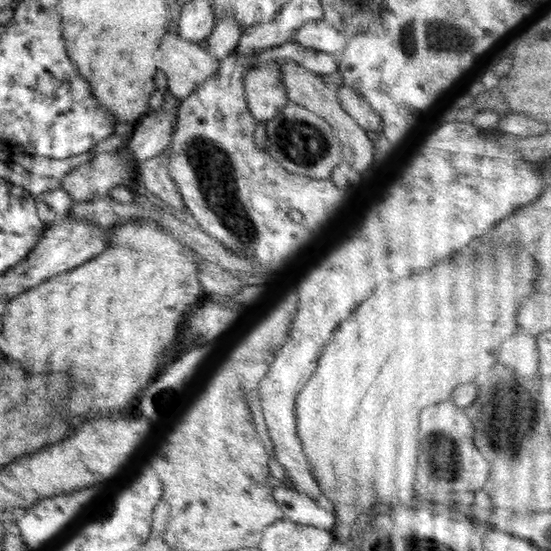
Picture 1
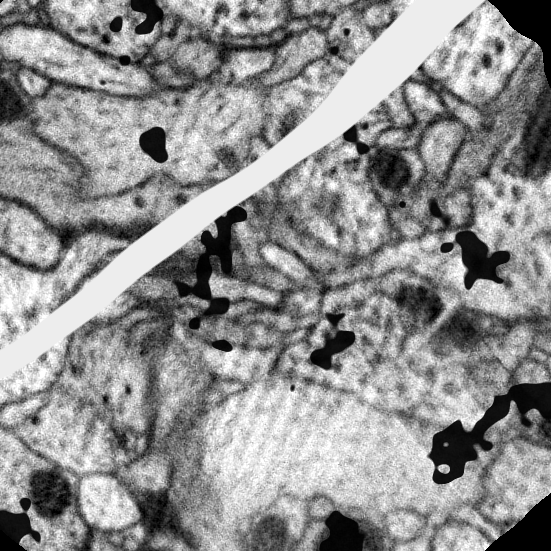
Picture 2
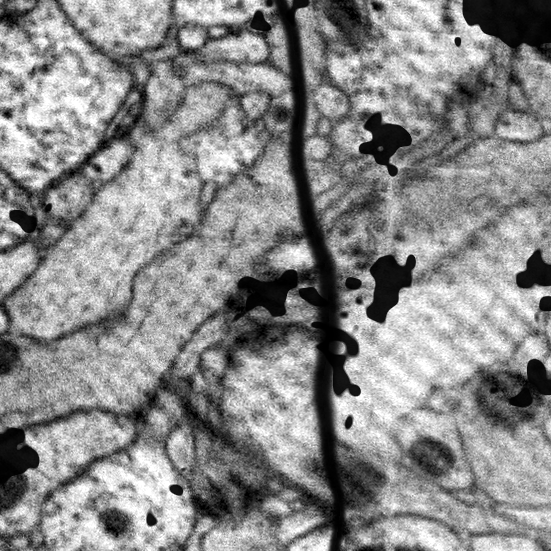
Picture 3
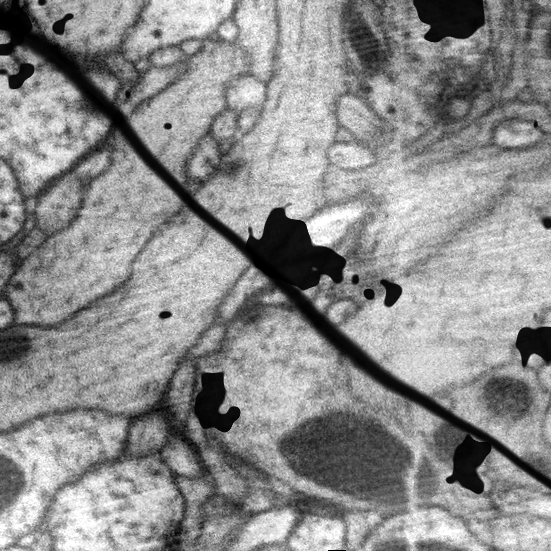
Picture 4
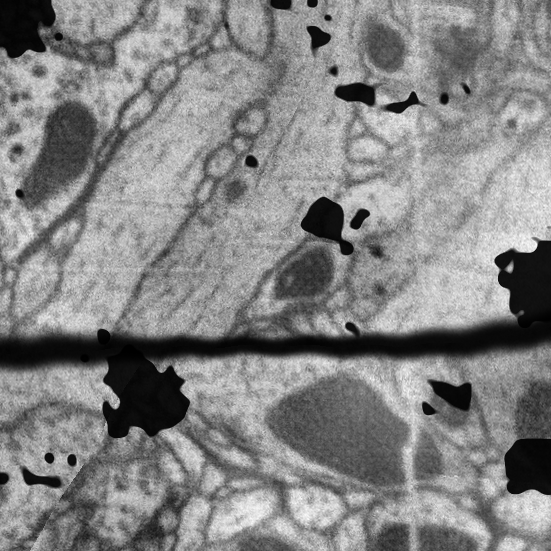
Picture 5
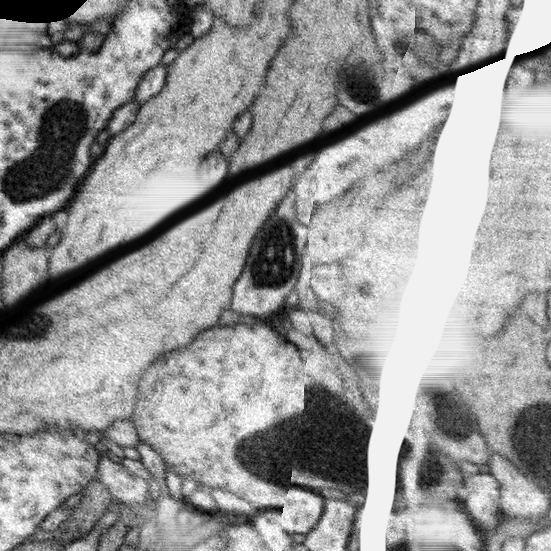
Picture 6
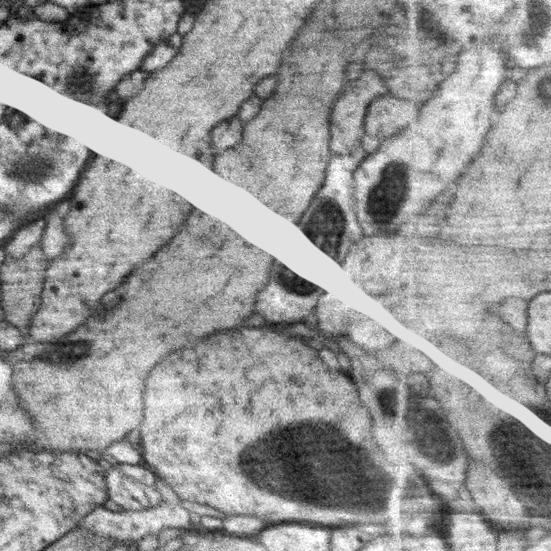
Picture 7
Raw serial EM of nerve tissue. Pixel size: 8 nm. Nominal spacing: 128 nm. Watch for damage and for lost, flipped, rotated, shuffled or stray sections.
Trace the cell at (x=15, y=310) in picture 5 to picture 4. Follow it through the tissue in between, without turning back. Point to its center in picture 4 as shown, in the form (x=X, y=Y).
(x=57, y=207)

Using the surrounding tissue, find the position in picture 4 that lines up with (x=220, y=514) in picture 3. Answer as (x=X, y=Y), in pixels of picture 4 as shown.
(x=217, y=504)

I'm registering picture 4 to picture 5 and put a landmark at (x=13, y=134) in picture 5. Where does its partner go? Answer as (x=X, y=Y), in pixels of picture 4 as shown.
(x=34, y=86)

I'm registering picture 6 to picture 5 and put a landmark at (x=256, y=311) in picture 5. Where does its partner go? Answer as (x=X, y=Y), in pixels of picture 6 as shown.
(x=227, y=306)

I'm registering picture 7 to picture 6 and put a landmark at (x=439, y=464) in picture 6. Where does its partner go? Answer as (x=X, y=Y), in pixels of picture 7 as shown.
(x=424, y=491)

